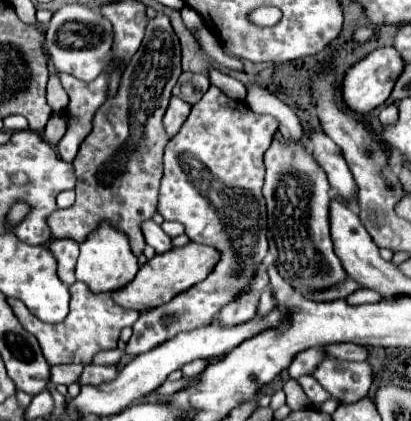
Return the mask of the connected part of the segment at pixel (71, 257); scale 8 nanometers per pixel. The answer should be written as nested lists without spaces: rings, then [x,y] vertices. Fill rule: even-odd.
[[[54,239],[50,241],[48,249],[52,251],[56,263],[58,263],[58,277],[64,281],[64,285],[72,285],[76,281],[74,267],[78,259],[78,245],[70,239]]]

